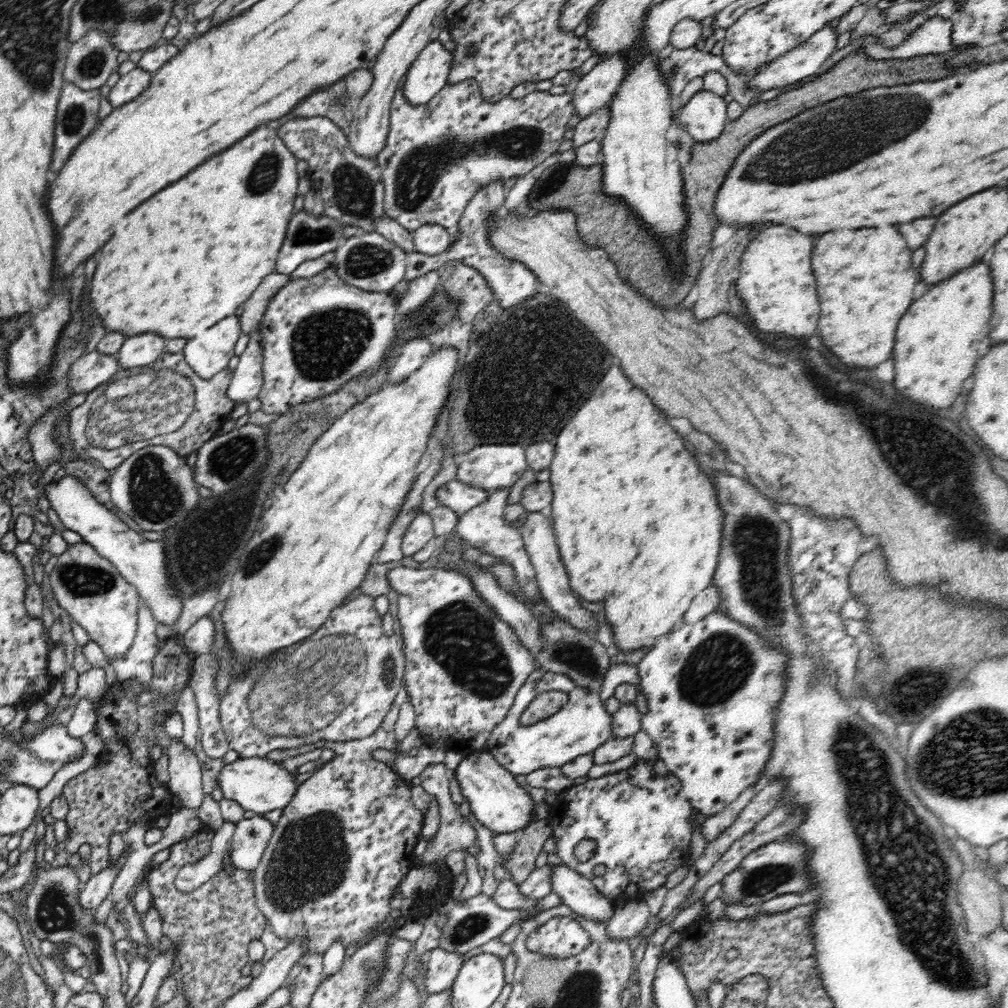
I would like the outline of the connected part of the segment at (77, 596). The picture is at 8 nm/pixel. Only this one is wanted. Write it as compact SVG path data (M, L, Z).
M84 541L67 544L66 550L57 556L55 567L48 573L50 590L56 604L65 610L90 636L106 657L122 656L136 634L136 614L138 614L138 600L140 596L132 584L116 570L116 567L104 557L100 556L92 546Z

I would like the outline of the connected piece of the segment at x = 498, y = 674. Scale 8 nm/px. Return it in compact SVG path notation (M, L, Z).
M434 566L429 569L413 569L412 567L395 567L388 569L385 573L386 584L390 590L396 592L396 618L398 618L401 626L401 637L403 638L404 654L406 657L405 675L403 690L412 705L412 710L416 715L416 730L421 734L424 744L432 744L440 741L447 748L463 750L463 754L470 754L474 751L482 751L483 746L487 744L490 738L492 728L502 722L510 710L514 697L518 689L523 685L524 679L533 673L535 662L531 657L530 651L524 646L516 632L512 630L505 622L502 622L486 605L479 596L473 591L471 582L467 576L459 572L452 572L442 566Z

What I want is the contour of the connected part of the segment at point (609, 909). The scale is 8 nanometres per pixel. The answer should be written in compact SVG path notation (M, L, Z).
M554 864L551 867L549 883L551 893L559 898L559 902L564 906L570 907L572 912L576 912L580 915L593 918L597 921L606 922L617 908L611 900L607 900L607 898L604 898L601 894L597 894L596 889L585 876L578 874L575 870L565 865Z

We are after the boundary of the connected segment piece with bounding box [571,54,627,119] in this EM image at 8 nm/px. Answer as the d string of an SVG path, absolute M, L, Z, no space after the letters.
M612 56L604 62L597 63L584 75L571 92L573 114L583 119L592 116L600 108L607 106L612 94L625 77L627 58L625 56Z

